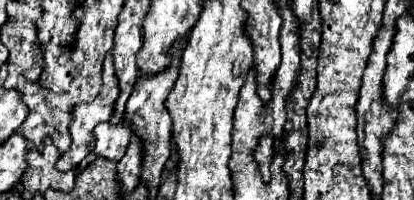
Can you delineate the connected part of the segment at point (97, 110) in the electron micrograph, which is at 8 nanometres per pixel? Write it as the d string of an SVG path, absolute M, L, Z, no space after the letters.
M108 54L102 64L102 90L92 102L78 104L72 112L72 122L68 126L72 144L56 162L56 168L66 172L76 168L92 152L92 132L100 122L112 116L112 100L116 100L118 86L112 66L112 56Z

